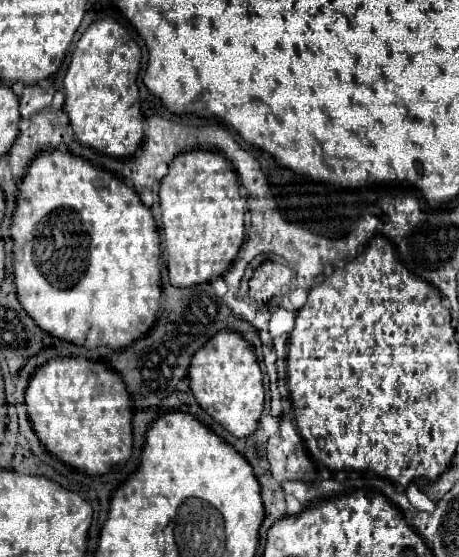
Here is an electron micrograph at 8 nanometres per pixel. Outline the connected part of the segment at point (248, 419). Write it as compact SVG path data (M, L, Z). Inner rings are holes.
M232 329L216 333L198 353L194 353L188 369L190 389L200 407L214 417L234 437L248 437L256 431L264 409L262 371L258 367L252 345Z

